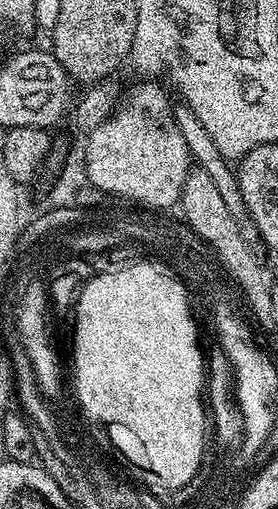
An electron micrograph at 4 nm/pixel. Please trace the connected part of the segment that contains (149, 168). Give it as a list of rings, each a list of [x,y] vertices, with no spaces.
[[[135,84],[127,92],[127,101],[99,124],[85,140],[88,149],[88,163],[92,179],[98,186],[111,188],[111,191],[126,192],[134,195],[137,202],[151,210],[157,208],[175,208],[179,203],[179,195],[185,186],[185,178],[193,167],[193,158],[189,154],[189,146],[185,146],[185,137],[175,121],[173,100],[167,97],[168,89],[159,84]]]

